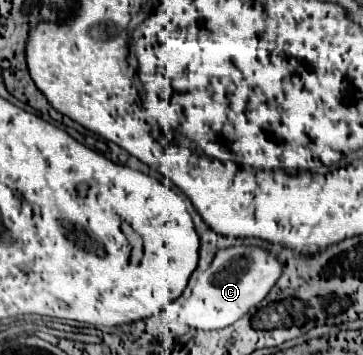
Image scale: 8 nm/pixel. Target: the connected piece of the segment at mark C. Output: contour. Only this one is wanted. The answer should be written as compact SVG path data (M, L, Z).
M233 246L217 252L211 266L197 278L189 300L179 310L179 322L197 330L221 330L243 318L271 290L281 274L281 264L271 254L253 246Z

